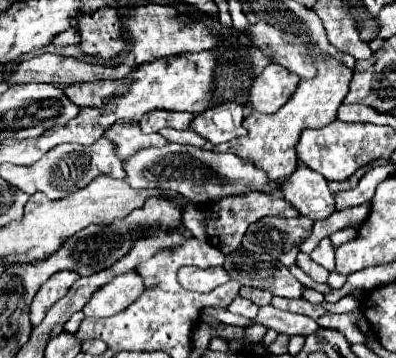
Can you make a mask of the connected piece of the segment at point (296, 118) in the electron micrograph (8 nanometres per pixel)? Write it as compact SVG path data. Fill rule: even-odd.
M327 57L325 61L317 61L317 77L301 79L293 97L277 113L273 115L263 115L257 111L251 113L243 121L243 127L247 129L245 137L215 145L211 149L217 153L229 151L241 157L243 161L251 161L253 165L263 169L271 181L281 181L283 177L289 177L297 169L295 145L299 141L301 131L321 129L337 119L337 107L341 105L341 101L345 99L349 91L351 77L353 77L353 71L347 69L341 61L335 61L331 57Z

